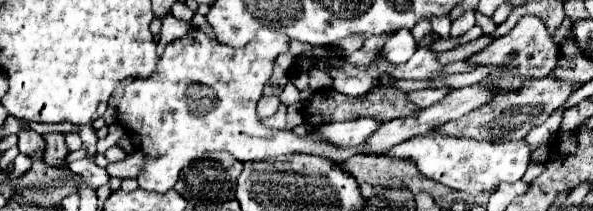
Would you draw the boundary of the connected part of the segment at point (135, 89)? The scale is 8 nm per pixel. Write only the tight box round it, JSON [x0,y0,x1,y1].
[118,28,366,192]

